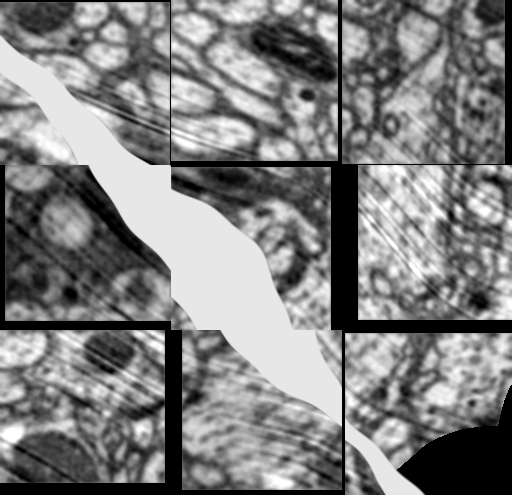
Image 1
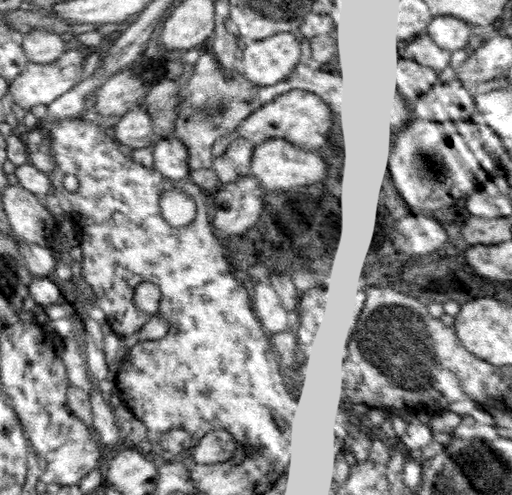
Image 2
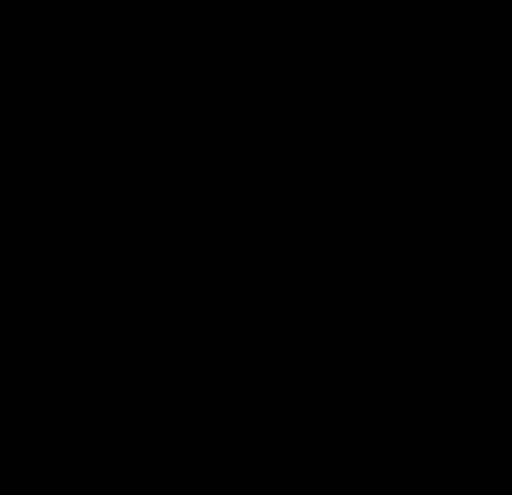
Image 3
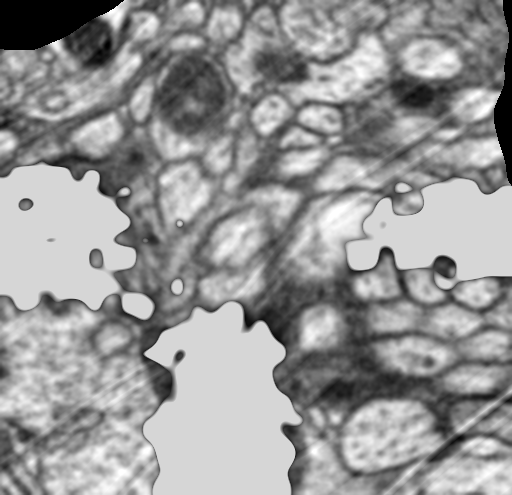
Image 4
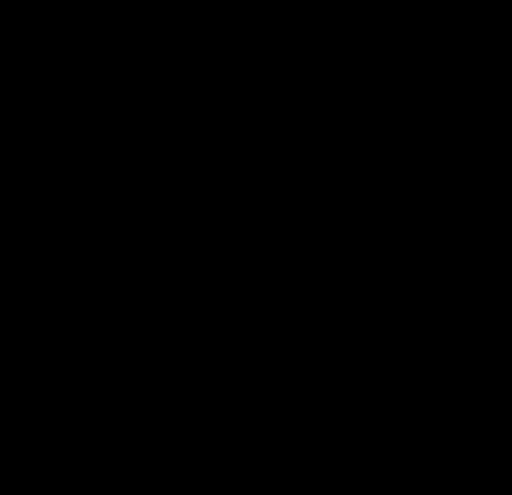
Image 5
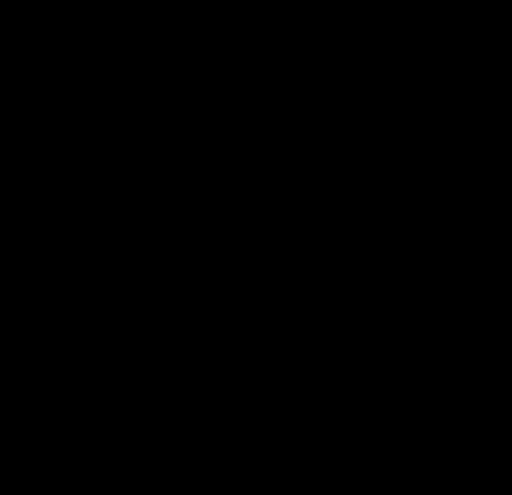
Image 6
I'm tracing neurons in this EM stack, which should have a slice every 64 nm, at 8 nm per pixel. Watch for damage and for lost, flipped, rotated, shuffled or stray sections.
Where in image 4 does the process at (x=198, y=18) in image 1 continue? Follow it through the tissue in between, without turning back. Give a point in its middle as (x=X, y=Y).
(x=218, y=157)

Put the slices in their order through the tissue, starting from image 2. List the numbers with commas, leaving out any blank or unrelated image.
2, 4, 1

